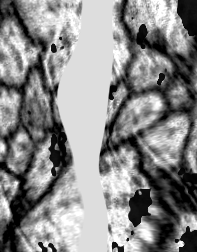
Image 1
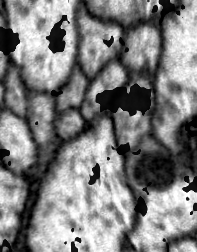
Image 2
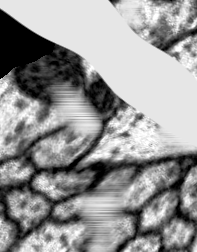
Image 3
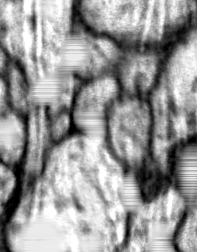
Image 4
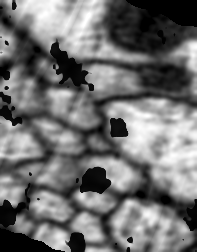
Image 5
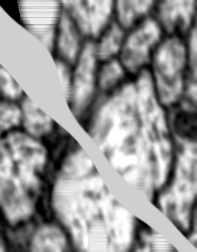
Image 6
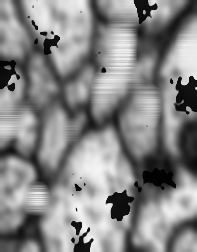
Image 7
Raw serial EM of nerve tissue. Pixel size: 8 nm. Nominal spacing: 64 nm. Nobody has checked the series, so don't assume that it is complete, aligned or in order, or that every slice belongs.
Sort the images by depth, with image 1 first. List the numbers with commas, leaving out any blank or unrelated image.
1, 5, 7, 3, 4, 6, 2

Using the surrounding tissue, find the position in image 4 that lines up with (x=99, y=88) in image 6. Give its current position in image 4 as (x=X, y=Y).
(x=48, y=135)

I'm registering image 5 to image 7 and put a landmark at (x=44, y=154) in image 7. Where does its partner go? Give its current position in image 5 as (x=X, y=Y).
(x=116, y=184)

